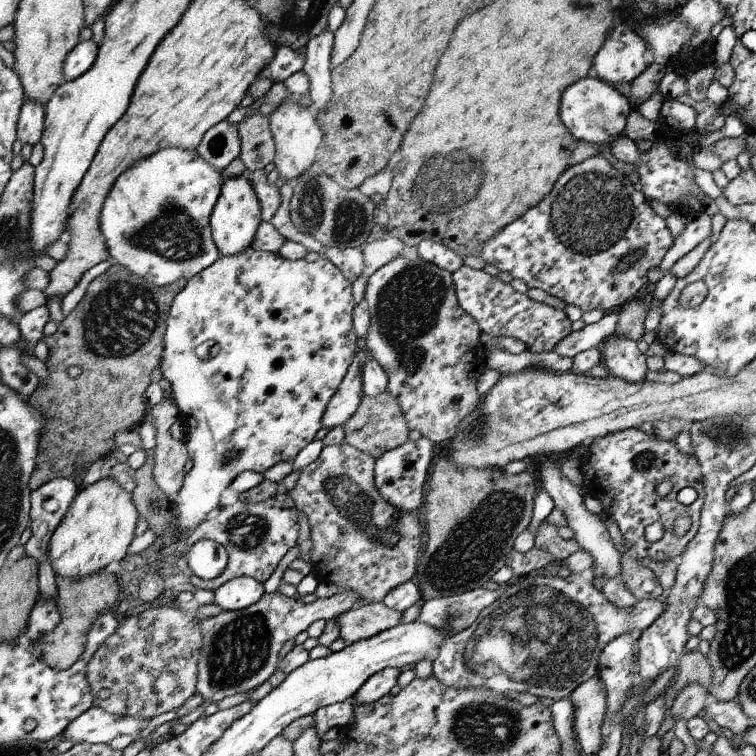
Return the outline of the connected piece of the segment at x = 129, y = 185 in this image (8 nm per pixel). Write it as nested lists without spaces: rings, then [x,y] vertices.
[[[165,148],[146,159],[140,159],[119,176],[101,214],[100,231],[108,243],[110,257],[155,285],[166,286],[180,279],[189,281],[194,278],[220,257],[209,220],[224,181],[223,172],[206,162],[196,150]]]

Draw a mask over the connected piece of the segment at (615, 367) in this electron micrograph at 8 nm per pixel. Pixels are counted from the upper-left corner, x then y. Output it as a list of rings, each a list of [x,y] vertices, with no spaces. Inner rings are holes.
[[[614,332],[601,347],[602,365],[610,374],[628,382],[646,380],[647,358],[640,352],[637,343],[634,339]]]

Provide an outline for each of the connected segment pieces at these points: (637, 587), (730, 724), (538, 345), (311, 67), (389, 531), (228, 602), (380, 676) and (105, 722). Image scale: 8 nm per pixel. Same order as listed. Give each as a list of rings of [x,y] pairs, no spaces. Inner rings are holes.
[[[630,549],[621,554],[621,579],[636,599],[656,599],[665,594],[658,577],[642,566]]]
[[[738,699],[718,701],[704,708],[698,716],[713,718],[718,726],[729,728],[734,734],[744,735],[751,729],[750,720],[741,709]],[[705,714],[705,715],[704,715]]]
[[[462,265],[452,275],[458,304],[489,337],[512,337],[521,340],[530,352],[552,351],[553,346],[572,332],[572,322],[562,309],[530,299],[526,293],[514,290],[510,283],[487,274],[482,269]]]
[[[324,29],[317,35],[311,35],[304,47],[305,61],[301,70],[310,77],[309,98],[312,108],[323,110],[331,99],[331,50],[335,33]]]
[[[342,442],[339,445],[326,445],[322,449],[318,458],[304,467],[304,470],[300,474],[300,477],[296,481],[294,489],[289,492],[292,497],[293,503],[296,505],[297,510],[302,510],[308,518],[309,528],[311,532],[310,538],[313,542],[313,551],[311,555],[312,573],[319,580],[320,583],[332,582],[338,586],[338,590],[352,589],[359,594],[359,604],[380,602],[384,600],[385,596],[395,589],[399,584],[415,580],[416,567],[419,561],[419,555],[424,545],[425,534],[423,530],[423,523],[421,515],[413,515],[412,513],[402,513],[398,509],[395,509],[388,501],[384,500],[384,497],[378,492],[375,480],[374,467],[377,462],[373,456],[359,451],[354,446],[349,445],[346,442]]]
[[[236,577],[214,591],[215,609],[239,611],[258,602],[265,593],[264,586],[252,577]]]
[[[390,667],[376,672],[362,684],[351,700],[354,700],[356,705],[374,704],[388,695],[390,690],[397,685],[401,672],[401,669],[392,669]]]
[[[92,707],[74,719],[58,736],[59,740],[76,743],[110,743],[116,736],[130,734],[135,737],[146,728],[144,720],[126,715],[111,715],[101,708]]]

